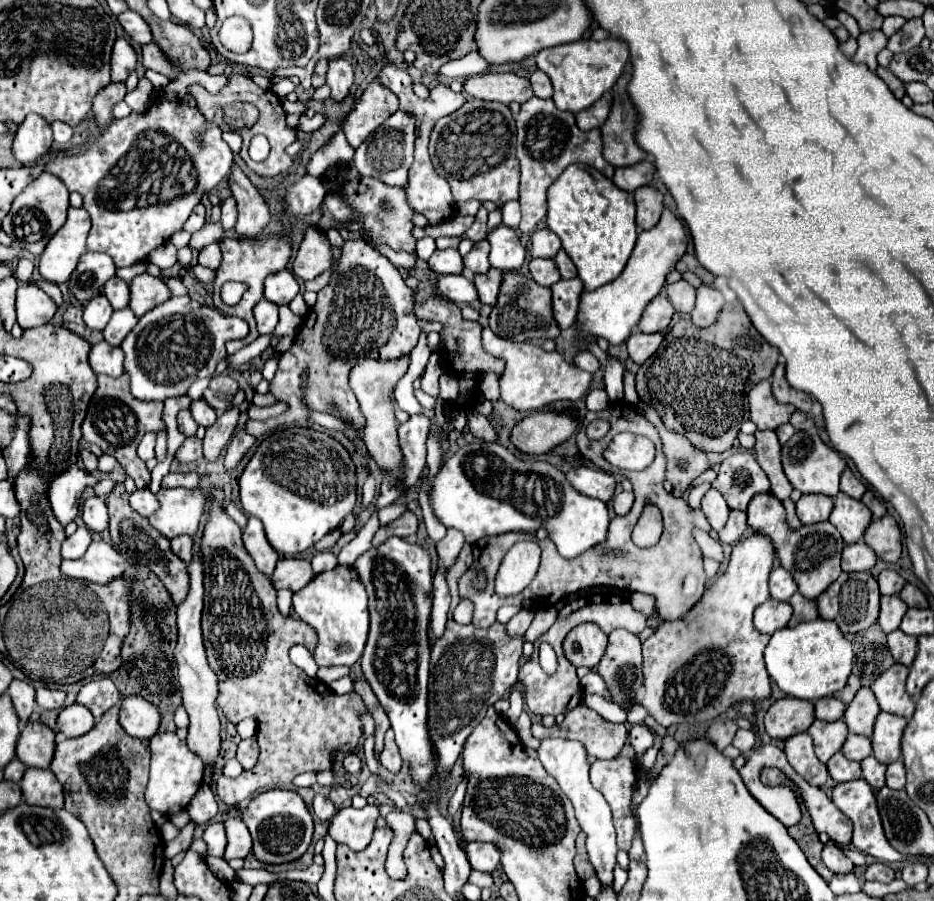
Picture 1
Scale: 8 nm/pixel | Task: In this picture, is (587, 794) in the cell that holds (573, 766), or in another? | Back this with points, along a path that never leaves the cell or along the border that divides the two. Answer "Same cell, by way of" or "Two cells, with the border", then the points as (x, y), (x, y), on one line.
Same cell, by way of (574, 781)

